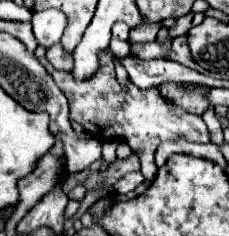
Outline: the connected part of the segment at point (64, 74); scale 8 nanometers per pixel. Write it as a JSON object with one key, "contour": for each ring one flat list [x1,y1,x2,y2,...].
{"contour":[[110,49,102,51,98,55,98,61,100,61,100,65,98,65,96,73,78,81,76,77,72,77,70,71,58,71,48,63,46,57,42,57,42,65,48,69,48,73,54,77,56,85,68,97,70,121,80,123,90,137,96,137,100,141,104,141,104,135,106,135,108,141,122,139,124,143,128,143,130,149,134,153,138,153,138,157,140,157,142,175,146,177,146,181,153,181,157,173,158,167,155,163,154,153,162,141,178,139,182,135,188,137,190,141,198,141,198,143,210,141,210,133,208,133,202,117,192,115,192,113,184,111,180,105,164,99,160,95,158,87,140,89,132,81,128,81,126,85,118,83]]}

